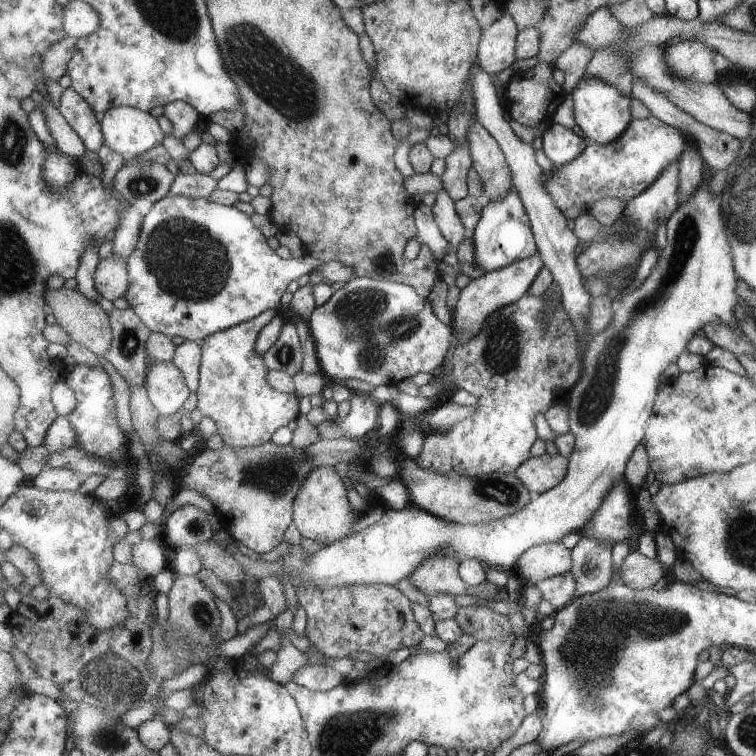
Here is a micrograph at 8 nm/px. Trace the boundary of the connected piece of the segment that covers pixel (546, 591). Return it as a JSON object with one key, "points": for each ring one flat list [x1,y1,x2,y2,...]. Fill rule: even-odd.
{"points":[[572,570,549,577,536,585,541,589,544,600,553,604,555,611,569,606,579,596,577,581]]}

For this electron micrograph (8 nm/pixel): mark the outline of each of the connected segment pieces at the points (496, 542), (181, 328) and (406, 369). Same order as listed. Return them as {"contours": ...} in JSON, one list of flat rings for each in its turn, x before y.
{"contours":[[[705,161,704,179,701,186,675,211,666,224,667,242,660,252,659,262,653,274,641,288,628,294,616,309,613,322,593,338,583,354,584,374,580,382,570,392,569,407,570,432,575,435,574,451,570,454,568,475,561,484,546,493,541,493,520,511,504,519,490,523,463,524,441,518,419,505,411,504,401,510,389,509,385,516,373,526,360,533,353,533,344,539,314,553,308,566,300,573,305,588,349,586,373,584,397,586,411,576,433,555,447,553,459,564,475,559,485,566,505,572,515,573,518,560,530,548,559,543,567,534,579,532,587,527,612,492,613,488,625,481,628,460,648,434,649,421,656,406,656,398,667,366,678,360,688,348,689,341,697,330,703,330,709,323,717,323,739,329,735,318,735,308,739,302,737,285,740,277,734,264,730,232,724,219,721,196,711,192,711,178,714,168]],[[167,195,153,204,142,222,137,248,128,258,130,285,125,298,153,333,202,343,211,335,236,327,269,309,281,311,281,298,287,286,323,265,320,258,305,253,297,258,281,258,269,246,265,234,239,207,222,205,209,197]],[[355,277,351,279,346,285,342,285,336,291,336,293,326,302,322,307,317,307,313,314,308,320,311,325,311,330,313,336,315,337,315,342,317,343,317,352,319,358,322,362,323,372,333,378,333,380,359,380,359,382,367,382,367,384,372,384,373,386,395,386,407,378,413,378,415,374,419,373,434,373,437,372,445,365,447,360,447,354,449,354,449,348,453,344,453,336,455,336,455,331,453,325,445,324,437,315,436,310,433,308,429,299,422,297,420,292,411,285,405,283,398,283,395,281,390,281,389,279,374,279,371,277]]]}

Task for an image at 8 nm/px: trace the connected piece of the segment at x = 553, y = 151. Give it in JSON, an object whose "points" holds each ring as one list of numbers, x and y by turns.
{"points":[[550,123,542,133,542,139,543,150,557,167,575,160,588,147,588,140,581,138,575,129,557,123]]}

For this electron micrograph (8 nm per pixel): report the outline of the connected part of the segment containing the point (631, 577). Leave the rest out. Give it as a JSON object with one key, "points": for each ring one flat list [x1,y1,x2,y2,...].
{"points":[[638,550,629,553,620,568,620,577,625,584,637,590,655,586,659,580,664,580,663,563,643,556]]}

